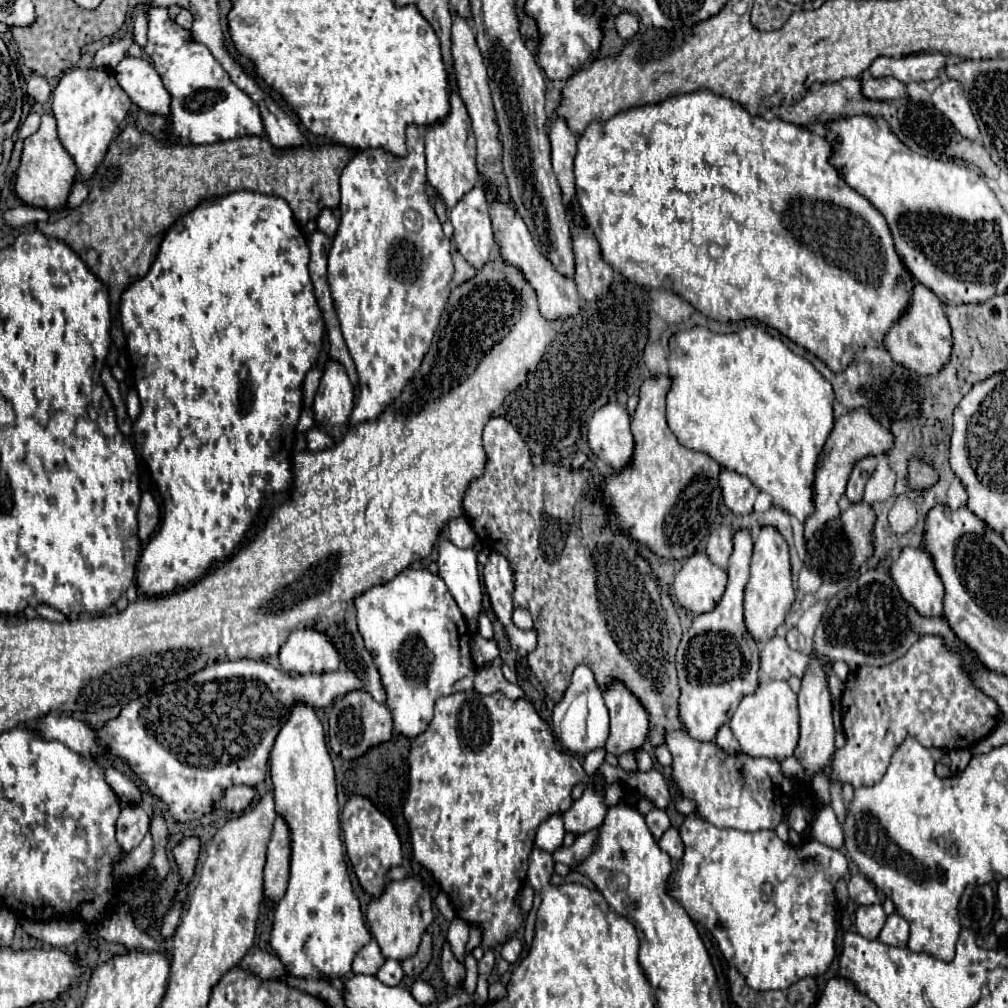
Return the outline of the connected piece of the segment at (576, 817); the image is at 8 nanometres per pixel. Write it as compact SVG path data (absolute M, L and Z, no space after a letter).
M594 772L590 774L590 782L586 784L586 790L582 798L578 798L568 812L562 814L566 832L578 832L584 834L588 830L596 830L606 816L606 786L602 784L602 774Z

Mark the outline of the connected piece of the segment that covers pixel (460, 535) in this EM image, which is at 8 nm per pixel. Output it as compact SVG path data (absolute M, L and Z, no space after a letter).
M464 516L448 522L448 538L450 538L458 548L472 548L474 542L476 542L476 534L474 534L470 522L468 522Z

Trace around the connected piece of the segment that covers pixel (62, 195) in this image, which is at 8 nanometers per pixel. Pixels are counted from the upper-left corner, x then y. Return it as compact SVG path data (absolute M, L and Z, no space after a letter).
M48 112L42 116L42 124L38 132L24 140L24 150L22 150L20 168L16 172L14 190L18 198L24 200L28 206L58 210L66 206L74 178L76 178L76 162L72 160L72 156L68 156L68 150L64 148L64 144L60 144L60 138L56 132L56 118L52 116L52 112Z

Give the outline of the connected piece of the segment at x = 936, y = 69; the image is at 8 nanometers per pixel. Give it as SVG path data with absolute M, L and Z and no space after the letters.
M910 54L902 58L880 56L872 62L870 74L874 78L892 76L902 84L924 82L938 78L940 70L946 66L946 54Z

